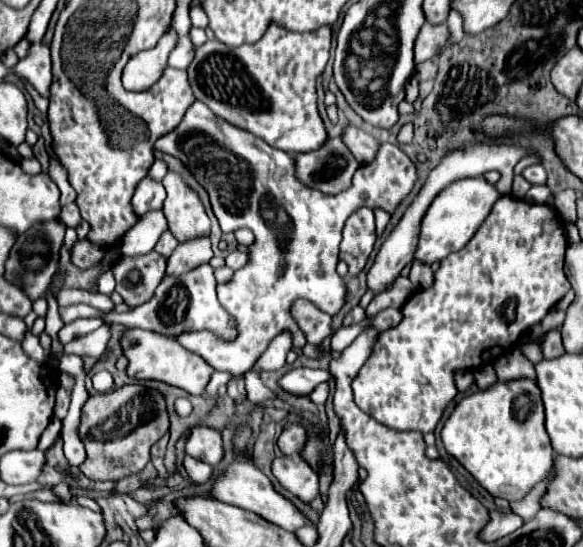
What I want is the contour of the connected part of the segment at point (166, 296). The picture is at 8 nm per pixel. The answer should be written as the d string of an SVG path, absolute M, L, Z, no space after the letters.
M200 264L192 272L180 276L166 274L164 280L160 280L152 300L134 308L132 312L118 313L114 310L101 312L85 304L75 304L59 307L59 314L64 324L79 318L101 317L104 322L122 324L126 328L142 328L164 336L178 336L188 330L210 330L216 336L222 336L222 340L236 338L236 322L232 320L232 316L228 316L228 312L224 312L224 308L220 308L220 302L216 298L216 280L210 264Z

